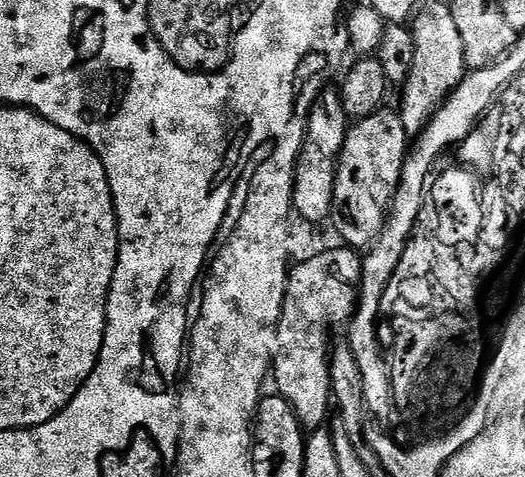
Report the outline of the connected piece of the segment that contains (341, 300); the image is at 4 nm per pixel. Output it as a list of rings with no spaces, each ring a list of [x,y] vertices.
[[[339,247],[329,252],[317,251],[309,261],[293,263],[289,267],[282,314],[276,327],[270,376],[273,381],[276,379],[275,391],[290,402],[305,430],[325,427],[334,404],[328,327],[335,320],[350,321],[356,311],[362,256],[355,248]]]

